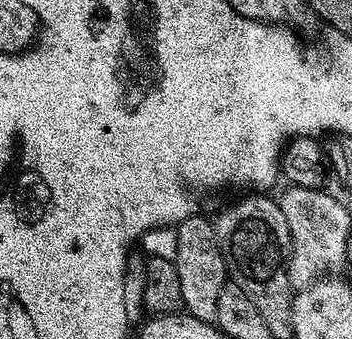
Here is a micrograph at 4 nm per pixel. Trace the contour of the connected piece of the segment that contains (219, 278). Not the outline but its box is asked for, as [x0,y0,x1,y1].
[173,214,229,321]

